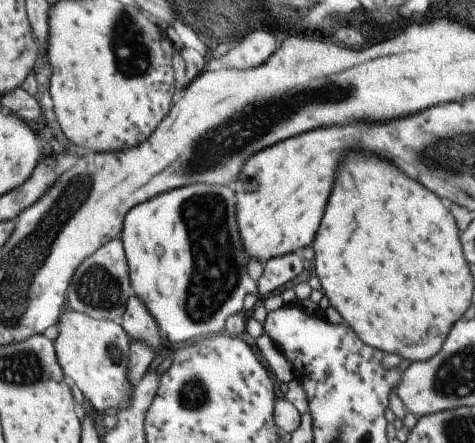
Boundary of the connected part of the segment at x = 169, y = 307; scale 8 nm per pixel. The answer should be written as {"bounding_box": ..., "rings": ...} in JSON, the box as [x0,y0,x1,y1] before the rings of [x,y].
{"bounding_box":[120,183,260,345],"rings":[[[195,183],[186,187],[176,188],[169,192],[164,192],[149,202],[138,204],[133,207],[124,220],[124,230],[120,234],[124,241],[128,263],[130,264],[130,277],[132,287],[149,307],[154,319],[157,319],[161,330],[164,332],[167,345],[174,345],[177,342],[189,342],[191,338],[205,338],[212,334],[223,333],[226,324],[233,315],[244,314],[243,300],[251,293],[255,296],[260,295],[259,285],[247,274],[247,264],[249,264],[248,252],[245,250],[243,238],[240,233],[240,226],[237,220],[238,200],[236,191],[231,190],[227,185],[214,185],[209,183]]]}

